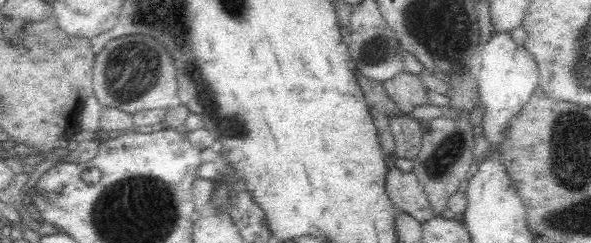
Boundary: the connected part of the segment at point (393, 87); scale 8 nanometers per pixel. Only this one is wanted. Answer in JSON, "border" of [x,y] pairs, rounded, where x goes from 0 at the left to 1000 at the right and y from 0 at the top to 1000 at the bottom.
{"border":[[[675,296],[672,313],[648,342],[653,383],[682,473],[701,486],[697,461],[702,440],[728,432],[726,366],[709,309]]]}

